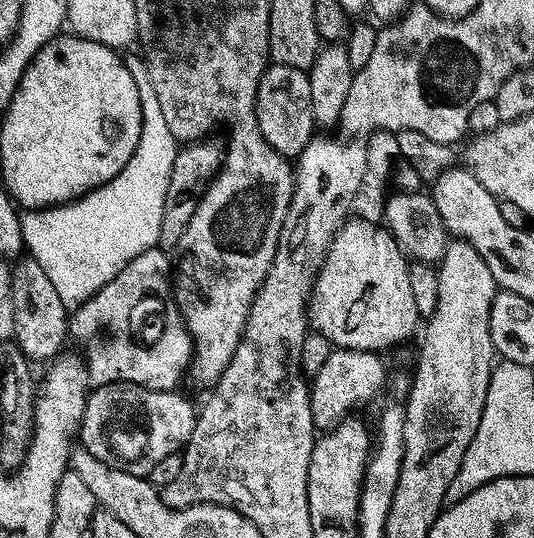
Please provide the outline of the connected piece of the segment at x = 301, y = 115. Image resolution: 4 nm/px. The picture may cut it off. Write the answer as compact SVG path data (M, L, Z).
M268 65L257 88L255 111L261 136L265 136L265 140L269 140L269 144L289 160L298 158L305 144L309 144L309 140L316 133L317 123L311 107L309 80L307 74L297 68Z

